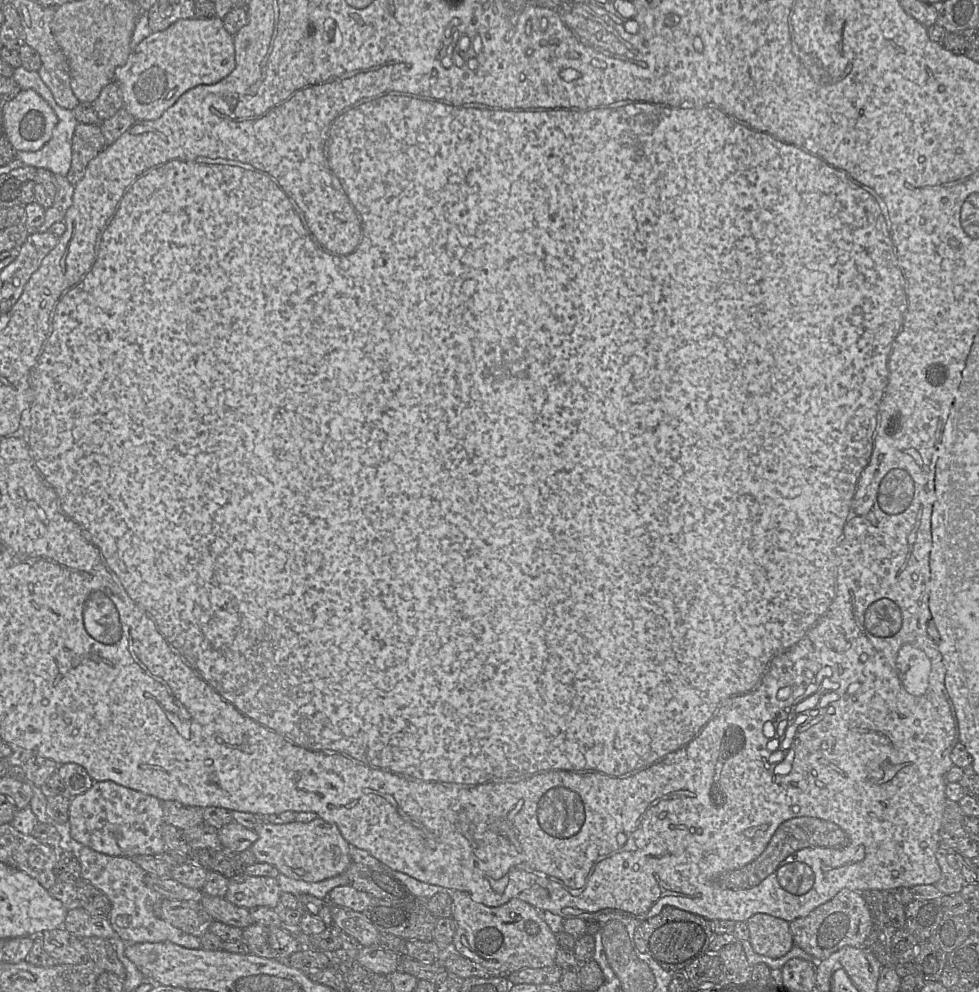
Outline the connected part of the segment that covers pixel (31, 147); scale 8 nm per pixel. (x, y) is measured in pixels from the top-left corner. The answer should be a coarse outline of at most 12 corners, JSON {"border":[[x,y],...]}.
{"border":[[32,89],[3,109],[17,151],[37,151],[57,116]]}

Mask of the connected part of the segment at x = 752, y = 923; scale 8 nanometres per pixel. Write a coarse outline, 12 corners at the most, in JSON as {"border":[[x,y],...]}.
{"border":[[764,913],[747,921],[753,950],[779,958],[794,945],[789,922]]}

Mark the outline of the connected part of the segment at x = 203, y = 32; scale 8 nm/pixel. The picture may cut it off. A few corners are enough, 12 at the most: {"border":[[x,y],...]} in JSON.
{"border":[[223,19],[143,39],[114,82],[135,121],[236,66]]}

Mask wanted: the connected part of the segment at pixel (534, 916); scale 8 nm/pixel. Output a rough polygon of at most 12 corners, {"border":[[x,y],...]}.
{"border":[[449,892],[451,948],[508,976],[556,964],[556,934],[519,898]]}

